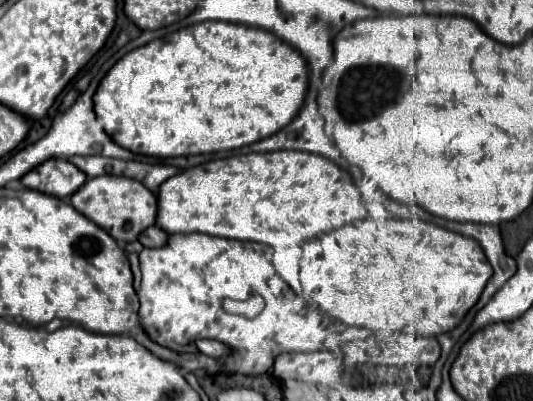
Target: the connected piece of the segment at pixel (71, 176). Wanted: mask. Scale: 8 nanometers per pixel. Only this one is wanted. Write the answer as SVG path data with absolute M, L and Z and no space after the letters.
M51 158L41 166L33 168L29 174L25 174L21 178L21 184L25 188L39 190L49 196L65 198L75 194L85 180L87 180L87 174L77 166L73 166L69 160Z

